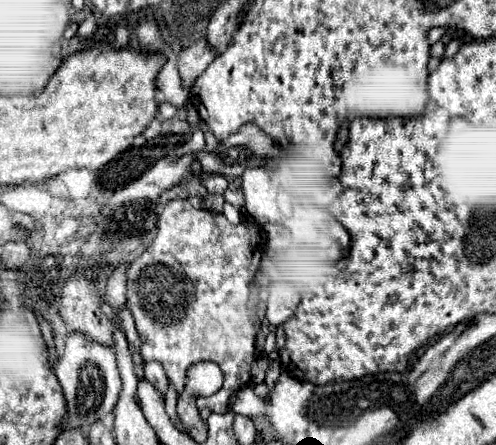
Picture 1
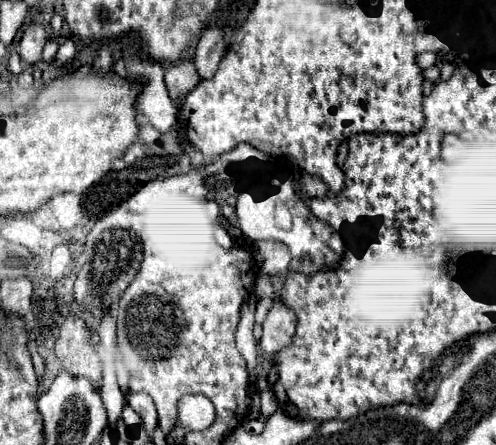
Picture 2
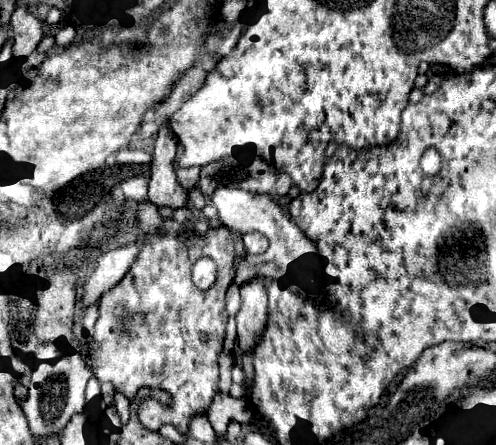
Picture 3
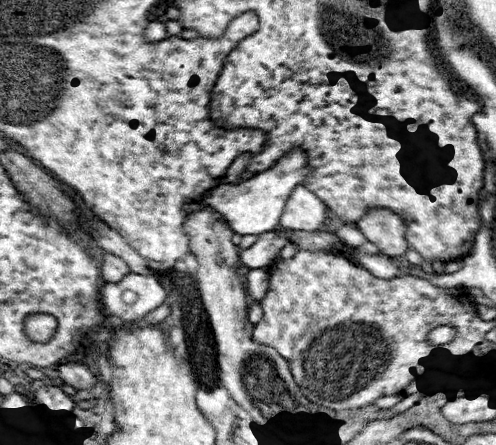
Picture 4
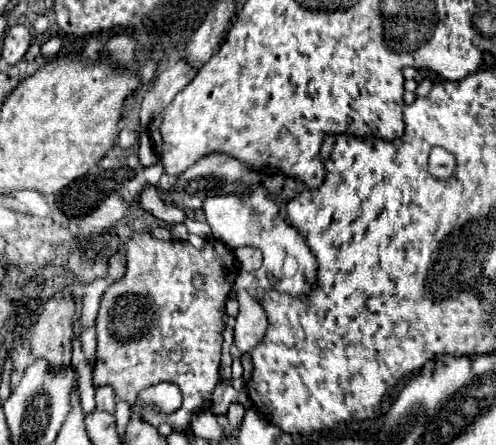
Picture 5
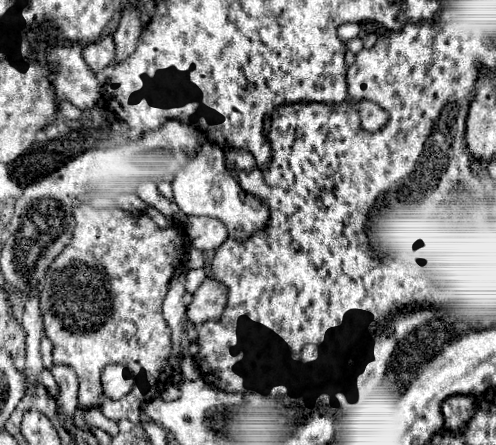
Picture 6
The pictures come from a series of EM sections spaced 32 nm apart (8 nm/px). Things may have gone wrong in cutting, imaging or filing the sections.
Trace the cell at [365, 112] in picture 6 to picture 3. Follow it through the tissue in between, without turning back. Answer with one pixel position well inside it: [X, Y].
[430, 164]

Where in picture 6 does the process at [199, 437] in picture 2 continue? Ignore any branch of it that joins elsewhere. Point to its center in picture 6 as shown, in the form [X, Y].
[102, 298]

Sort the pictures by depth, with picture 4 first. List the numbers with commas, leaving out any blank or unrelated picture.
4, 6, 2, 1, 5, 3

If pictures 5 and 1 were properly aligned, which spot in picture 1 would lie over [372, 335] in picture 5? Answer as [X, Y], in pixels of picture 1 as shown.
[414, 295]

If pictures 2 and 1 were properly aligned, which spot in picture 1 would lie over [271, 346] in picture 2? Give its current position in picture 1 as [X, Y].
[275, 318]

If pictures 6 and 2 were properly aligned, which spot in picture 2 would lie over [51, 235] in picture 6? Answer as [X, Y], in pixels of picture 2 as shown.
[122, 266]

